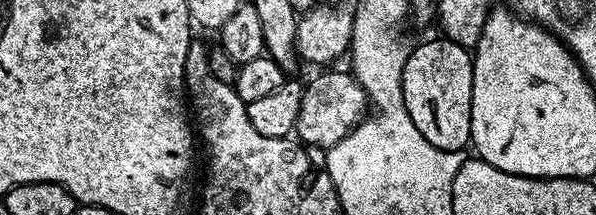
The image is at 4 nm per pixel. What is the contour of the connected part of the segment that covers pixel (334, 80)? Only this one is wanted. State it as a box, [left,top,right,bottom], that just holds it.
[296,69,368,149]

